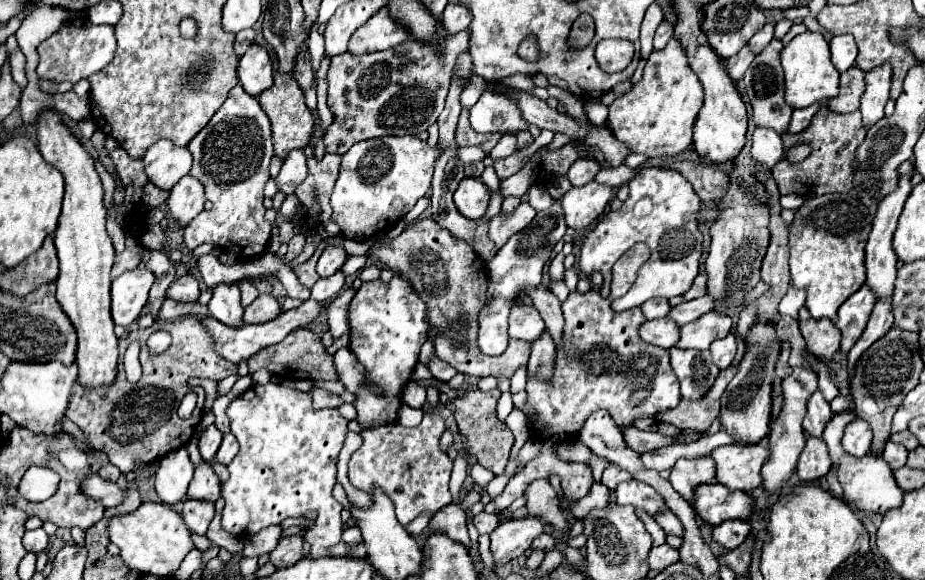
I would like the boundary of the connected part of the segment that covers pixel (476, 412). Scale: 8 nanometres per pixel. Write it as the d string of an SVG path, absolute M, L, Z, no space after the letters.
M468 391L462 397L454 399L454 407L456 407L456 423L460 429L460 435L466 437L466 453L476 457L478 463L486 469L490 469L494 475L502 475L512 443L514 443L514 435L512 431L506 427L504 421L498 419L496 415L496 403L500 399L500 391Z

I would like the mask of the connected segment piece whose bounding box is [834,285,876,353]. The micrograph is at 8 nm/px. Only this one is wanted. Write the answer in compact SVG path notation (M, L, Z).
M862 285L860 291L850 295L838 309L834 323L842 331L842 347L840 347L842 353L848 353L850 347L862 335L862 331L866 327L866 319L870 317L874 303L876 303L874 293L866 285Z

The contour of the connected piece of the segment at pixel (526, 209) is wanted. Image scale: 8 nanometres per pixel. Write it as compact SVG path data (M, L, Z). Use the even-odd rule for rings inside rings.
M520 203L512 213L500 211L496 217L490 219L490 241L500 249L502 243L506 243L514 233L522 231L536 215L536 209L530 207L530 203Z

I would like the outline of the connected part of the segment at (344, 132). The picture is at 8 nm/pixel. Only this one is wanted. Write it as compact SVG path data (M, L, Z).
M470 31L446 39L446 55L408 39L386 51L354 57L350 53L330 59L328 69L328 107L334 115L332 125L324 131L328 153L344 155L354 143L384 135L418 135L436 123L444 109L454 63L468 49Z

